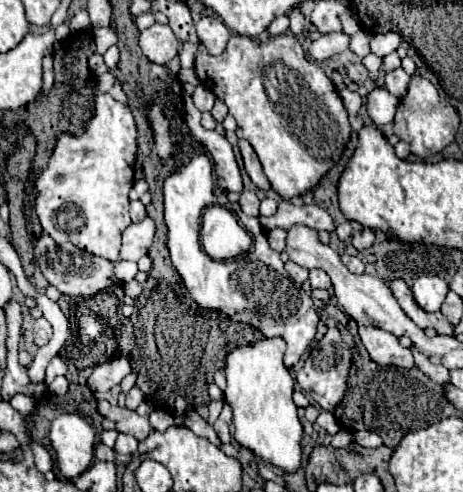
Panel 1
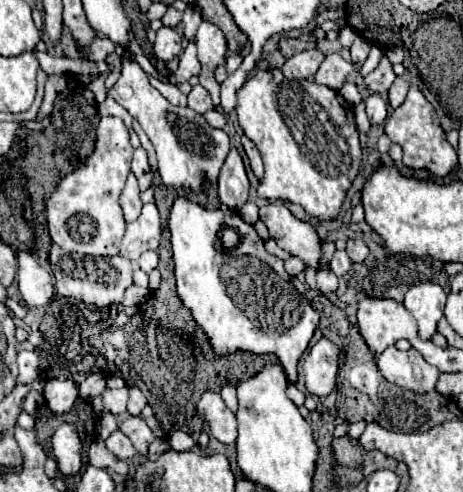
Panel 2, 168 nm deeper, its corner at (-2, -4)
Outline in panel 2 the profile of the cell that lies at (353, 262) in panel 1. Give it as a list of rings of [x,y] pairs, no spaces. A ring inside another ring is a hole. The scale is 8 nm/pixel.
[[[336,250],[334,258],[330,260],[330,270],[334,270],[336,276],[344,276],[344,274],[348,274],[352,270],[352,260],[348,258],[346,252]]]

